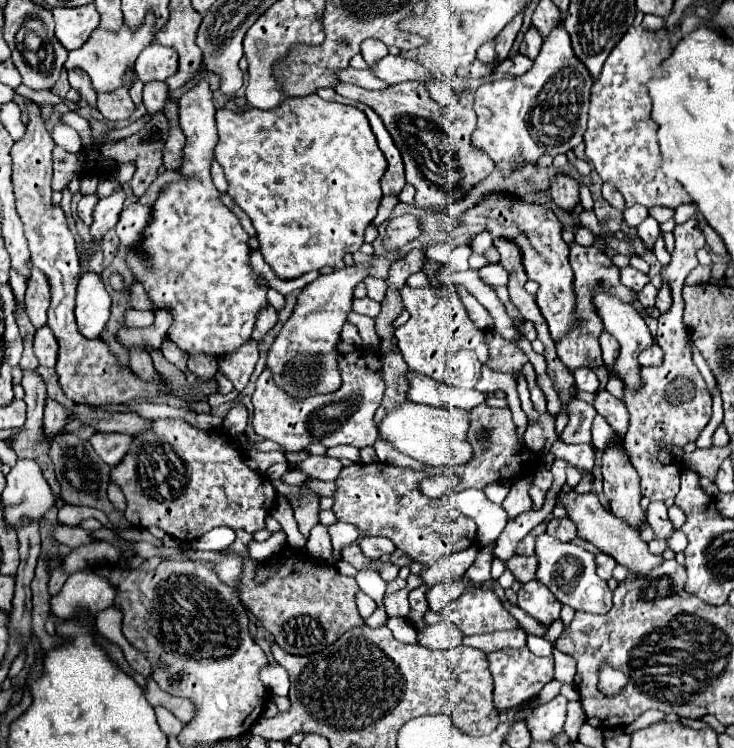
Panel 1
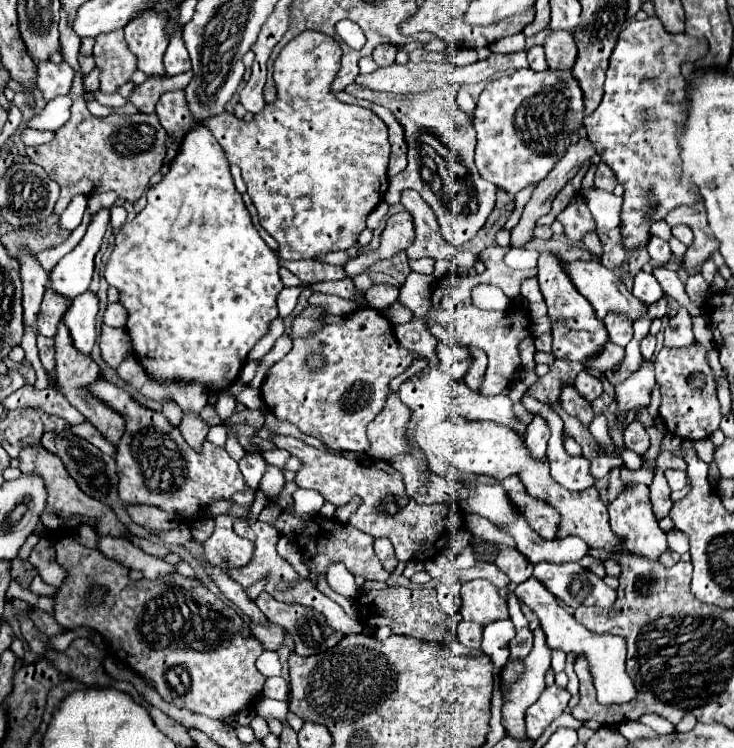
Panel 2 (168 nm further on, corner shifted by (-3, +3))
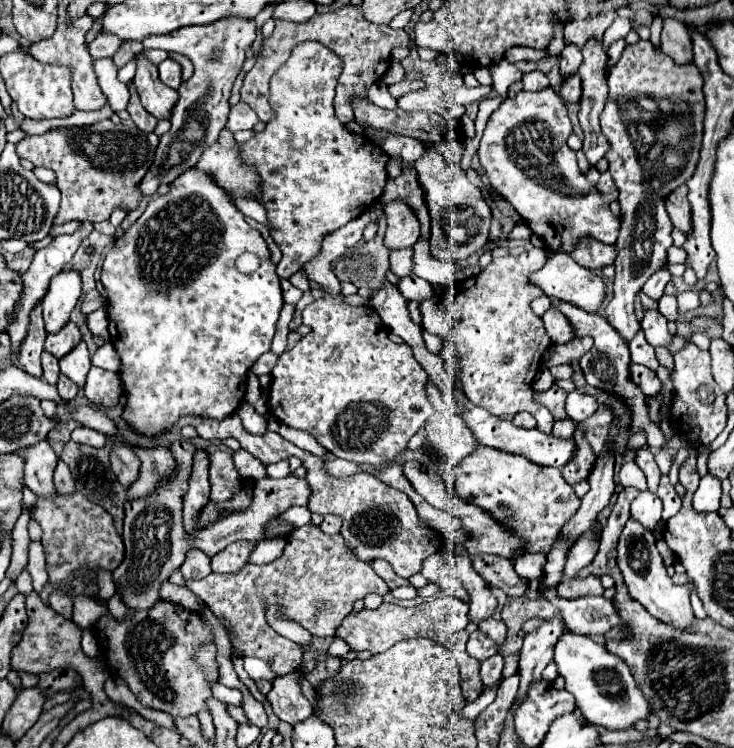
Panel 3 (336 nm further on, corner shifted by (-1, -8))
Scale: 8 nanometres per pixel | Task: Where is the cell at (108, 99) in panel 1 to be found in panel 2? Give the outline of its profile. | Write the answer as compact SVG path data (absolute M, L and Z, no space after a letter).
M122 29L98 35L92 57L100 69L100 91L106 95L114 95L136 71L136 55L128 49Z

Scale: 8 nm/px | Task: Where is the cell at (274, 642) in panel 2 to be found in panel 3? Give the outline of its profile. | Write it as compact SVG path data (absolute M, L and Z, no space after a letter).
M308 524L302 528L296 528L288 542L286 548L282 552L280 558L276 558L270 564L264 566L256 566L256 564L246 564L246 568L240 568L238 572L230 574L230 576L222 576L222 574L210 574L202 580L188 580L188 588L218 616L224 618L228 628L230 628L230 636L232 636L232 646L242 654L242 656L256 656L260 660L264 660L278 676L284 674L292 674L300 664L302 664L302 652L300 646L294 644L292 640L280 636L278 632L274 632L270 628L270 624L266 622L266 610L270 604L278 604L278 614L282 614L288 620L298 622L302 628L306 628L312 636L334 636L338 624L342 624L342 620L352 612L352 606L356 600L364 600L368 594L380 594L384 596L390 588L386 586L386 582L372 570L370 562L362 562L358 560L344 544L342 536L328 536L324 534L318 526Z

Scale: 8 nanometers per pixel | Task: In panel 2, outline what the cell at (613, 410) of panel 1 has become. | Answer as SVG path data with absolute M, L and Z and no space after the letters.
M638 419L632 421L632 425L624 423L624 447L636 451L638 455L642 455L642 453L648 451L648 447L650 447L648 433L646 433L644 425Z

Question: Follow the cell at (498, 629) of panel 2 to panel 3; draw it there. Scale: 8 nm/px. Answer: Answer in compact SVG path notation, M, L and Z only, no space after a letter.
M490 618L490 620L482 620L482 622L478 624L478 628L480 628L486 636L492 636L499 647L504 644L507 628L500 620L492 620L492 618Z

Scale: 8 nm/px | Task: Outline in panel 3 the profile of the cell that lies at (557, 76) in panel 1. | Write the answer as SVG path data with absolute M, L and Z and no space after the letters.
M546 88L546 90L540 90L540 92L526 92L526 90L522 90L522 92L518 92L514 98L506 98L506 100L500 104L500 108L490 116L490 120L488 120L486 128L484 128L482 142L480 142L480 162L482 162L484 170L486 170L488 180L490 180L490 182L494 184L494 188L514 206L514 210L524 218L524 222L530 226L530 230L532 230L536 236L540 236L542 242L546 244L546 248L552 250L552 252L572 252L574 246L578 244L578 240L582 240L582 238L586 238L586 236L590 236L590 238L594 238L594 240L600 240L602 244L614 244L614 242L618 240L618 232L620 232L620 218L612 214L608 202L602 198L602 194L598 192L596 184L594 184L594 182L588 182L586 176L582 174L582 170L578 168L576 152L570 150L568 144L566 144L566 138L568 138L570 134L572 134L572 124L570 124L566 106L562 104L560 96L558 96L552 88Z

